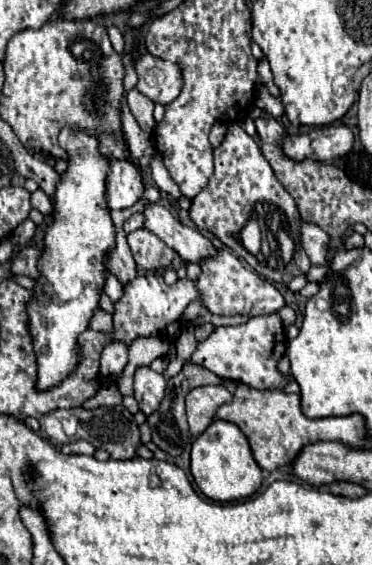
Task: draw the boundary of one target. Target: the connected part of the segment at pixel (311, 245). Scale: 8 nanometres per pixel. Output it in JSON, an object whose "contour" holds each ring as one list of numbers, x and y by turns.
{"contour":[[302,222,302,246,312,264,326,264,330,236,314,222]]}

